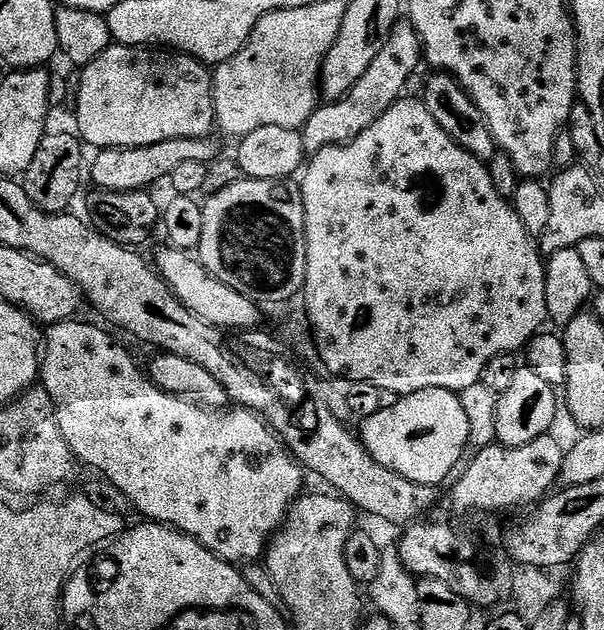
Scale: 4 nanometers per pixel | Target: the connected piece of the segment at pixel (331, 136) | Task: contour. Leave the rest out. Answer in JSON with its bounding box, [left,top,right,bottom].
[300,21,422,157]

